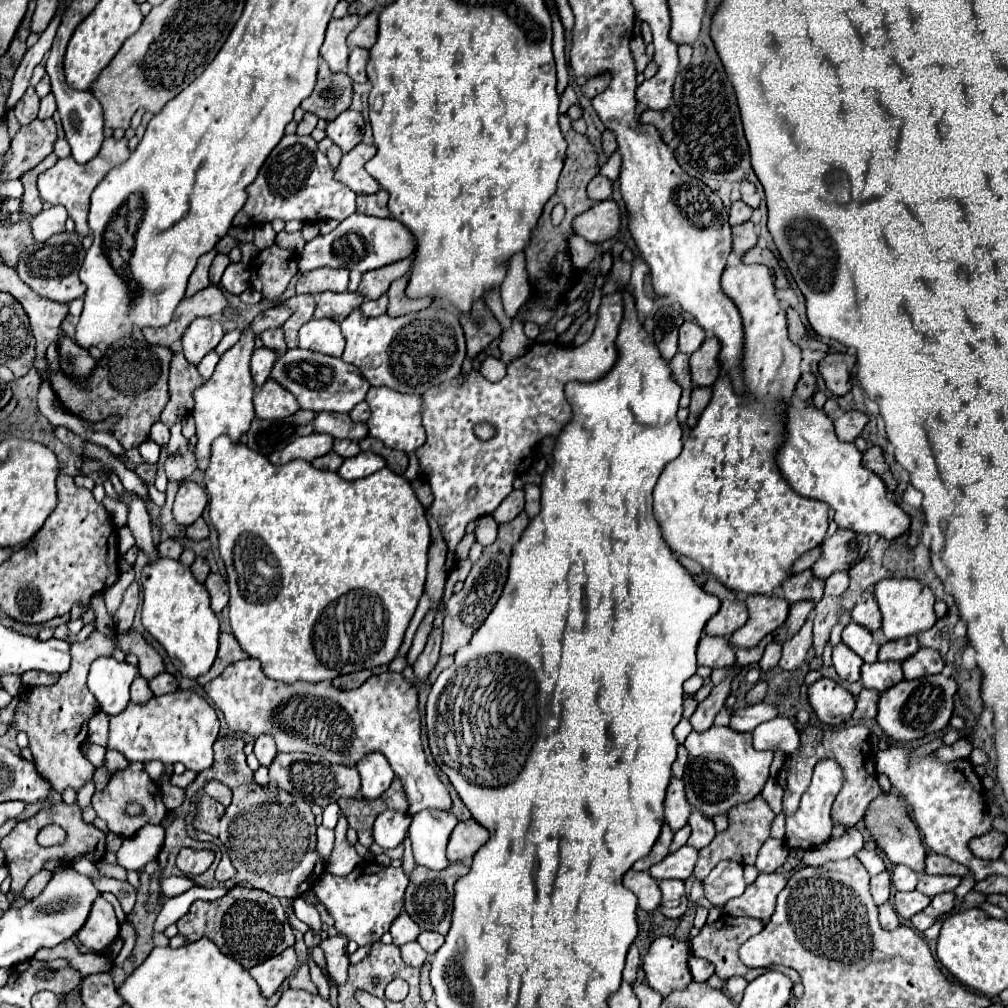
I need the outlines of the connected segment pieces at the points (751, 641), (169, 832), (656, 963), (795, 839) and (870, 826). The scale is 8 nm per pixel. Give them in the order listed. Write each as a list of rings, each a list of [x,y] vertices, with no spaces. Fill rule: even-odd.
[[[751,594],[747,598],[747,610],[749,620],[731,636],[731,642],[741,648],[755,646],[761,638],[779,628],[789,614],[789,602],[777,594]]]
[[[187,792],[187,798],[185,798],[185,802],[183,802],[183,806],[179,806],[179,808],[175,808],[175,810],[171,810],[169,814],[173,816],[173,820],[169,820],[169,818],[165,818],[163,822],[161,822],[161,826],[165,828],[165,844],[163,844],[163,848],[161,848],[161,852],[159,852],[159,856],[157,856],[157,862],[159,862],[159,866],[161,866],[161,874],[163,876],[181,876],[183,872],[175,866],[175,858],[177,858],[177,854],[179,854],[179,850],[181,848],[194,848],[194,849],[209,849],[215,850],[220,847],[213,842],[200,842],[197,840],[191,840],[189,836],[187,836],[187,832],[185,832],[185,812],[187,812],[187,804],[189,804],[189,792]]]
[[[669,936],[655,938],[643,958],[643,970],[649,986],[653,986],[661,996],[667,996],[677,988],[687,988],[693,980],[687,960],[689,942]]]
[[[823,760],[817,764],[813,772],[813,782],[807,788],[807,792],[801,796],[801,804],[793,816],[787,816],[787,834],[785,834],[785,844],[789,848],[801,848],[809,850],[821,842],[827,842],[831,838],[831,806],[835,802],[835,796],[839,794],[841,788],[841,768],[833,764],[833,760]]]
[[[885,794],[881,800],[875,800],[873,802],[873,808],[869,808],[867,816],[865,816],[865,822],[867,822],[867,830],[869,834],[875,838],[877,846],[885,852],[885,856],[891,860],[891,862],[899,862],[899,864],[905,864],[909,868],[913,868],[915,872],[925,872],[925,846],[921,842],[921,836],[915,828],[915,824],[911,822],[911,818],[907,816],[907,810],[903,806],[903,800],[895,794]]]

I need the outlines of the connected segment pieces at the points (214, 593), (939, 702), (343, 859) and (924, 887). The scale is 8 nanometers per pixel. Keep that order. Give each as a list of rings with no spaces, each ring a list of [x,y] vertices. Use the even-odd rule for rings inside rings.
[[[211,574],[209,580],[205,582],[205,586],[211,594],[211,608],[215,614],[219,614],[229,602],[229,586],[221,574]]]
[[[943,674],[927,676],[919,680],[901,680],[899,684],[885,690],[877,704],[877,724],[881,730],[897,742],[913,742],[943,730],[953,714],[953,696],[957,684],[953,678]]]
[[[341,818],[341,822],[337,824],[337,832],[335,832],[335,846],[333,846],[333,852],[331,852],[331,858],[329,858],[329,872],[337,874],[337,876],[349,874],[363,860],[355,852],[355,848],[347,842],[347,838],[345,838],[347,828],[349,828],[347,820]]]
[[[921,874],[917,890],[925,896],[937,896],[943,892],[953,892],[959,886],[961,878],[957,876],[931,876],[931,874]]]

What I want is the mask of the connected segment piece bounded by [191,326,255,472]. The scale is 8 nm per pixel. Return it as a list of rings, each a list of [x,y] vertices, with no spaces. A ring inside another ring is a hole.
[[[247,326],[241,332],[239,342],[235,346],[231,346],[221,356],[213,376],[209,380],[205,380],[205,384],[201,384],[199,388],[193,390],[195,406],[191,410],[191,416],[195,418],[195,424],[197,424],[199,442],[195,446],[195,456],[197,456],[197,464],[199,464],[201,472],[205,472],[205,468],[209,464],[209,446],[211,446],[211,442],[221,434],[231,436],[233,442],[239,442],[241,434],[245,434],[249,430],[249,424],[255,418],[255,410],[253,410],[255,384],[253,384],[251,368],[249,368],[253,350],[255,350],[255,334]]]

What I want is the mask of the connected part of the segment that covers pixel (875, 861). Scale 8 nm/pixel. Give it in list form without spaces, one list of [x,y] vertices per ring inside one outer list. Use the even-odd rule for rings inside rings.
[[[863,848],[863,850],[859,850],[855,856],[859,858],[859,862],[867,868],[867,872],[869,872],[871,876],[875,876],[875,874],[879,874],[879,872],[885,870],[885,862],[883,862],[883,858],[879,856],[877,850],[867,850],[867,848]]]

